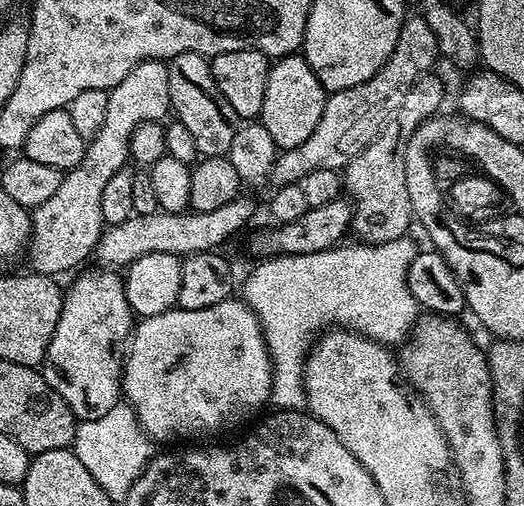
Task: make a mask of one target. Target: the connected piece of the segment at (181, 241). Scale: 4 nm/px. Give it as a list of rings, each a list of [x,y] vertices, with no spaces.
[[[240,196],[226,203],[220,209],[205,211],[174,213],[157,211],[147,215],[133,215],[124,222],[108,225],[95,245],[94,259],[98,259],[105,268],[125,268],[132,261],[145,254],[173,253],[178,256],[191,255],[199,252],[209,252],[218,249],[225,240],[237,233],[243,226],[247,225],[255,212],[255,206],[251,199]]]

